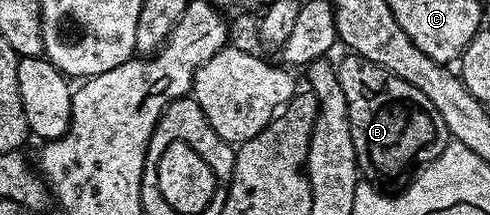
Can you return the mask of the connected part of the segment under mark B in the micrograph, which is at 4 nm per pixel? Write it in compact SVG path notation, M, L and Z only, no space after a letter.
M346 53L342 60L337 60L336 66L340 89L344 89L344 97L348 101L352 145L356 145L358 170L367 180L378 185L398 183L402 178L405 180L411 173L426 167L436 157L440 157L440 153L444 153L446 144L452 139L449 130L440 113L436 111L436 105L428 101L428 97L424 97L424 93L420 93L416 85L408 85L408 81L396 77L396 73L384 69L379 63L373 63L353 53Z

